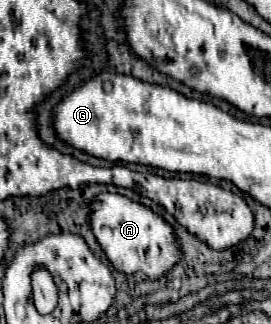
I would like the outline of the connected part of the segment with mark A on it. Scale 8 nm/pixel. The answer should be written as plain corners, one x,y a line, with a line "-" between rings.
105,193
91,203
91,229
105,249
105,255
115,265
117,271
123,271
127,275
141,273
149,279
161,277
165,271
169,271
177,259
179,249
173,239
171,227
155,215
151,209
119,195
119,193

